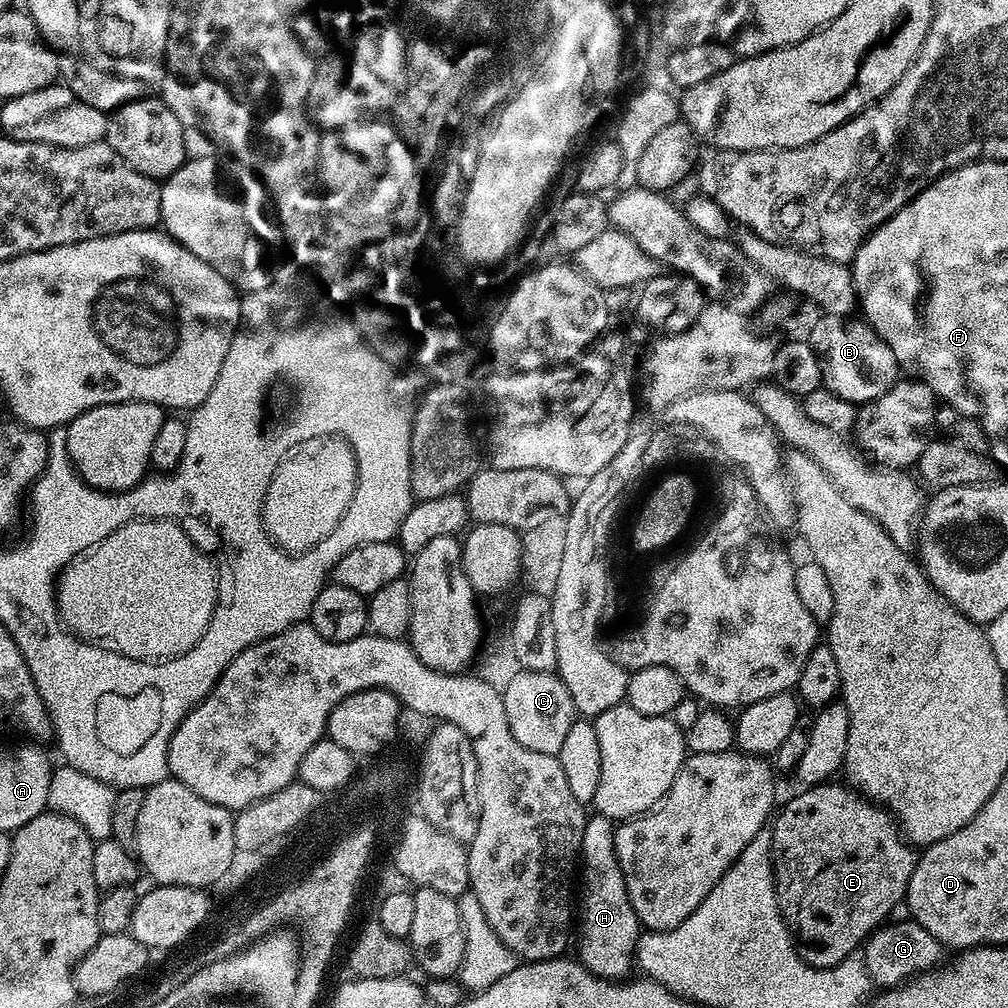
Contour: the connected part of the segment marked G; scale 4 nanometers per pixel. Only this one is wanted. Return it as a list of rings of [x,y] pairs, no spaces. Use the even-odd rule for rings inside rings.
[[[905,918],[897,924],[892,923],[888,922],[877,928],[862,945],[862,955],[873,985],[884,990],[903,985],[914,976],[932,971],[946,955],[944,945],[940,944],[938,938],[934,938],[934,934],[930,934],[930,930],[923,928],[916,920]]]

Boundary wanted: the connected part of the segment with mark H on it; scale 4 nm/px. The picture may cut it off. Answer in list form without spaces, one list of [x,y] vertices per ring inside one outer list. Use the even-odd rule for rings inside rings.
[[[592,814],[585,819],[578,857],[582,865],[578,876],[578,959],[595,976],[623,981],[634,968],[636,941],[642,935],[642,925],[638,914],[634,914],[634,906],[630,906],[630,894],[626,894],[626,882],[614,846],[615,837],[613,821],[605,816]]]

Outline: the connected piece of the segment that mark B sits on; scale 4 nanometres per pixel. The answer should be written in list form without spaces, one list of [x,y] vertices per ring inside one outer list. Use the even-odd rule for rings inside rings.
[[[817,315],[812,324],[812,333],[806,336],[818,358],[822,370],[823,387],[838,398],[846,398],[851,404],[863,406],[871,400],[882,398],[898,382],[901,375],[894,350],[882,342],[882,338],[863,319],[846,316]]]

